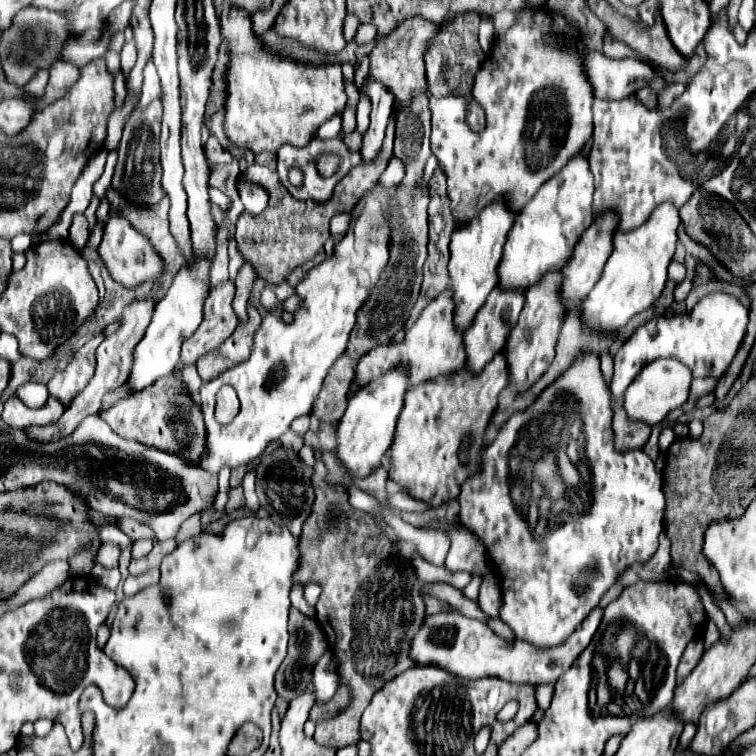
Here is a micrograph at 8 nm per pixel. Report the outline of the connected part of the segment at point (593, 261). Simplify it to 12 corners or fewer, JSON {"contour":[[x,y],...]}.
{"contour":[[598,216],[562,268],[560,300],[578,306],[602,276],[618,220]]}

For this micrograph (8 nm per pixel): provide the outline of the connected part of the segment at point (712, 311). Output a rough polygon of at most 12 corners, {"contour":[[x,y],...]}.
{"contour":[[732,294],[638,326],[614,356],[610,384],[626,386],[658,358],[694,378],[722,378],[746,334]]}

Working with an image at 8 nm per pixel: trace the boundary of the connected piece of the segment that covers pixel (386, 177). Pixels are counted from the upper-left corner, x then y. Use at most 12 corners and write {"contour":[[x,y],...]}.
{"contour":[[392,156],[380,182],[398,184],[406,176],[402,160]]}

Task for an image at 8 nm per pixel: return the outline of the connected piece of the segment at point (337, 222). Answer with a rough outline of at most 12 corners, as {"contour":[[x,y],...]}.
{"contour":[[336,214],[330,232],[336,240],[348,230],[350,214]]}

